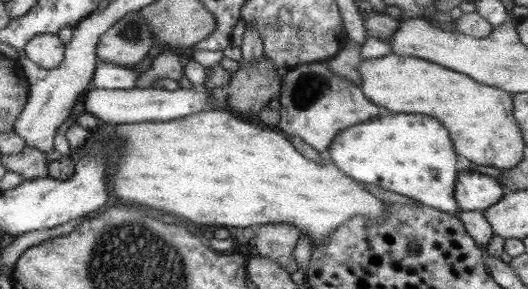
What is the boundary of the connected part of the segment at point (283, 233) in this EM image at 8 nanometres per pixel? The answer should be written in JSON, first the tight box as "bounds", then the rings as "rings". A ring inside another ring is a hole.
{"bounds":[253,223,298,273],"rings":[[[271,223],[261,226],[257,234],[253,235],[253,241],[259,256],[271,258],[287,273],[293,273],[298,268],[291,251],[298,237],[298,230],[293,225]]]}

